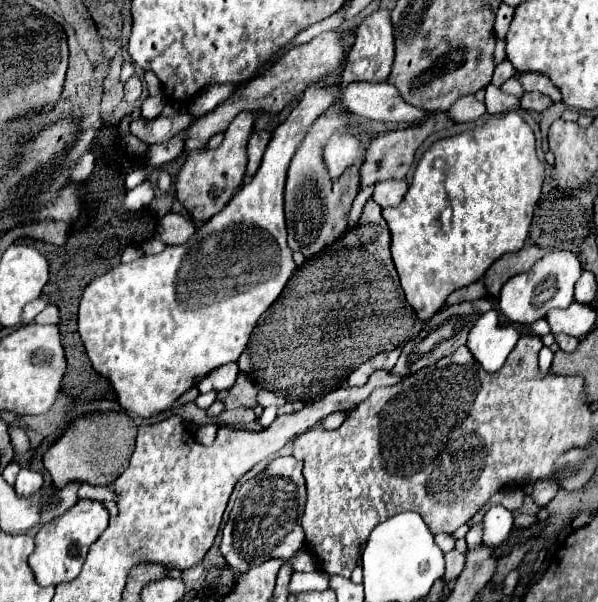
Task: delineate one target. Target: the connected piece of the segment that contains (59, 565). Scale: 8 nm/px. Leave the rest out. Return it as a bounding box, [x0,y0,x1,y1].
[29,500,109,586]

